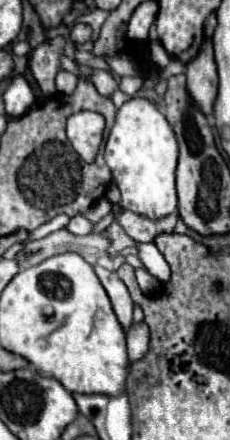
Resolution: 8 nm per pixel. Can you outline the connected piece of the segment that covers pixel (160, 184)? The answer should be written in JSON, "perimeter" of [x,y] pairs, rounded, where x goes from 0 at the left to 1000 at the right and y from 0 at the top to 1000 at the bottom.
{"perimeter":[[[574,220],[513,248],[504,280],[452,334],[452,361],[487,389],[496,416],[522,430],[522,466],[539,475],[583,480],[661,502],[730,493],[765,480],[774,448],[757,389],[774,366],[774,325],[739,280],[678,248],[670,234],[652,234],[643,225]]]}

